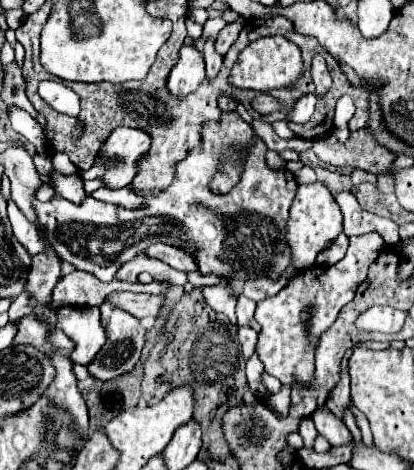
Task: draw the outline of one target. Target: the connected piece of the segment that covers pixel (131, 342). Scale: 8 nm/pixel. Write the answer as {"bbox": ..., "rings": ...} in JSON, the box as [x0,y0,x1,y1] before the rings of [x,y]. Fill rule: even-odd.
{"bbox":[89,305,147,381],"rings":[[[101,305],[101,311],[103,311],[103,323],[105,323],[105,329],[107,329],[107,343],[103,345],[99,355],[93,359],[93,363],[89,365],[89,371],[95,379],[107,381],[107,379],[115,379],[115,377],[131,371],[137,365],[137,361],[141,357],[141,349],[147,341],[147,337],[145,337],[147,329],[143,329],[139,319],[135,319],[131,313],[119,311],[117,307]],[[105,355],[107,355],[107,367],[105,367]]]}

